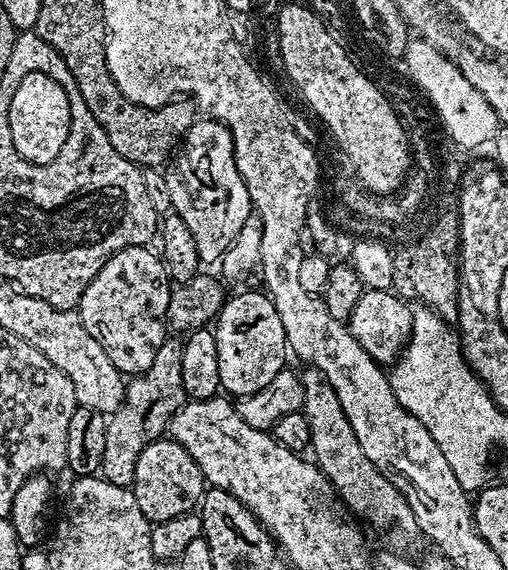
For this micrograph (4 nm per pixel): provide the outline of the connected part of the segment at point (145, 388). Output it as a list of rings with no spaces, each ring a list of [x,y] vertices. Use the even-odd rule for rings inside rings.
[[[167,341],[159,349],[159,353],[155,353],[155,361],[151,361],[151,369],[147,369],[141,375],[132,376],[126,382],[120,409],[108,416],[103,437],[100,478],[106,479],[111,485],[132,488],[135,461],[139,461],[139,453],[143,453],[147,445],[151,445],[168,432],[169,422],[186,402],[181,343]]]

